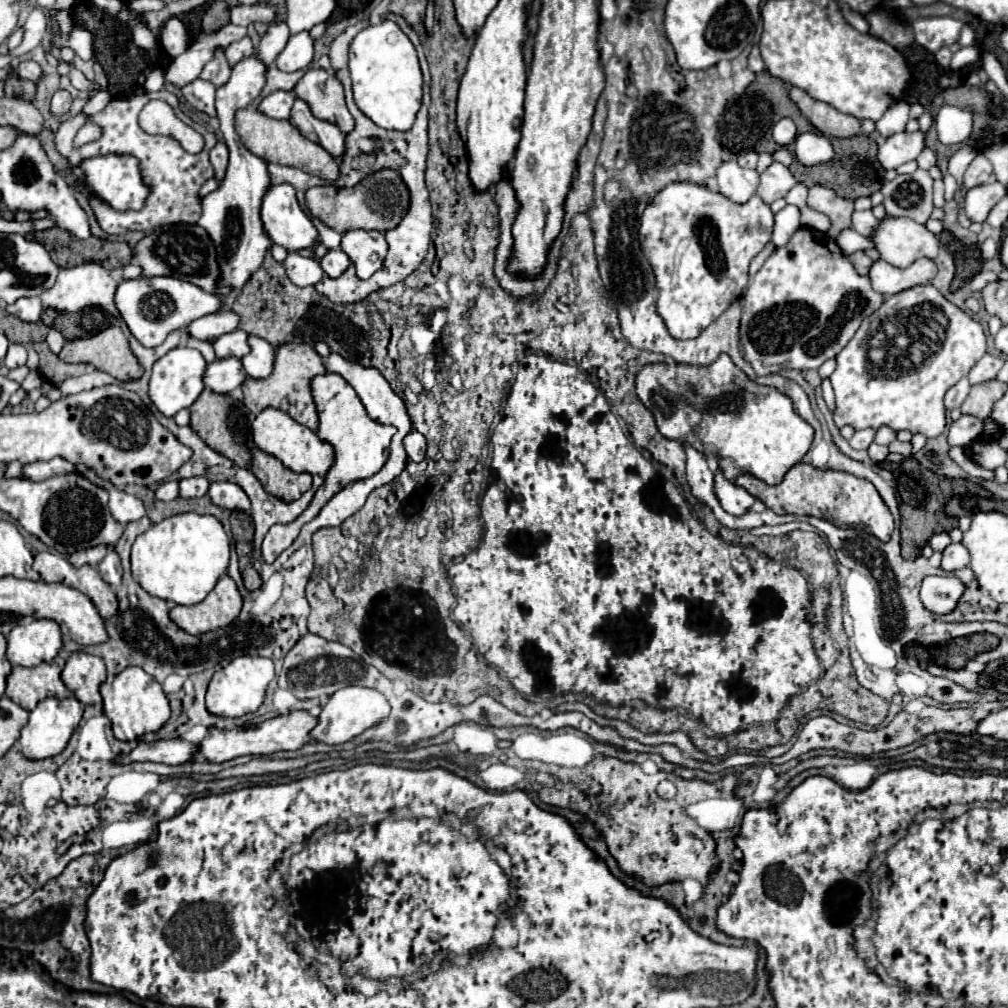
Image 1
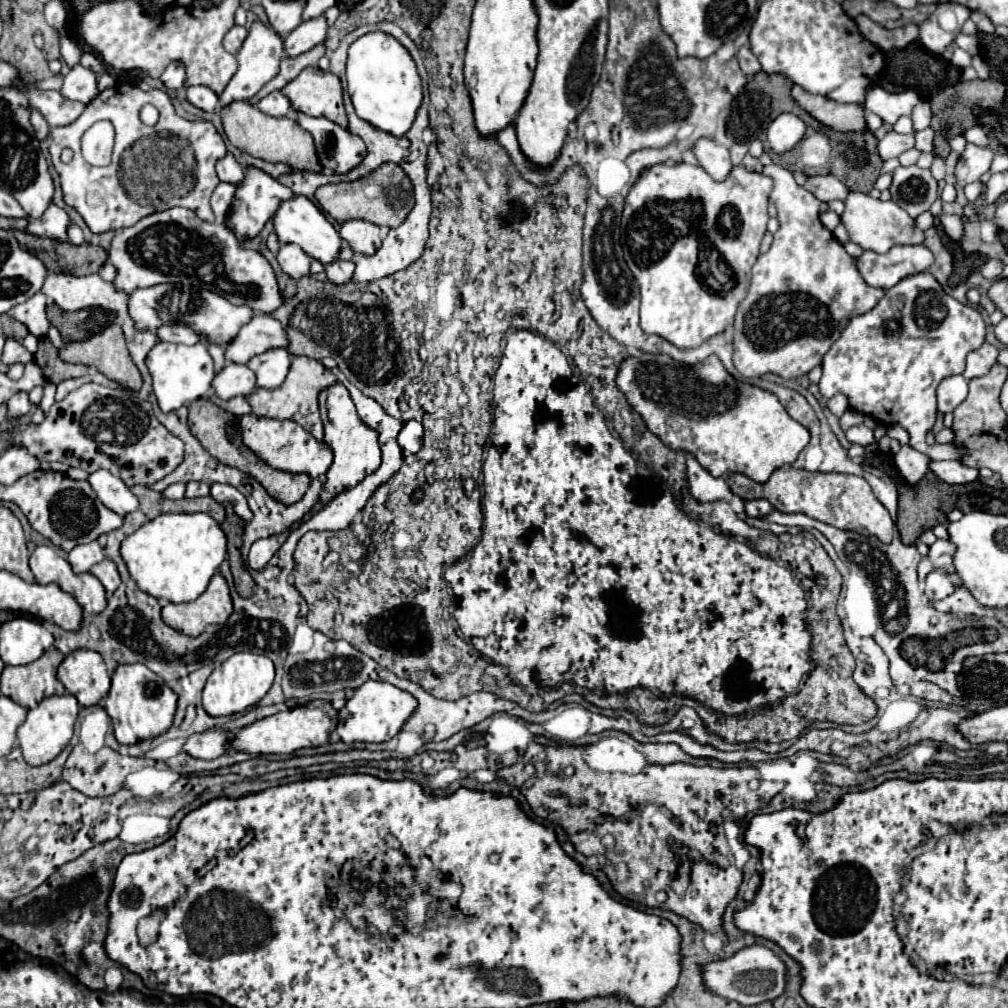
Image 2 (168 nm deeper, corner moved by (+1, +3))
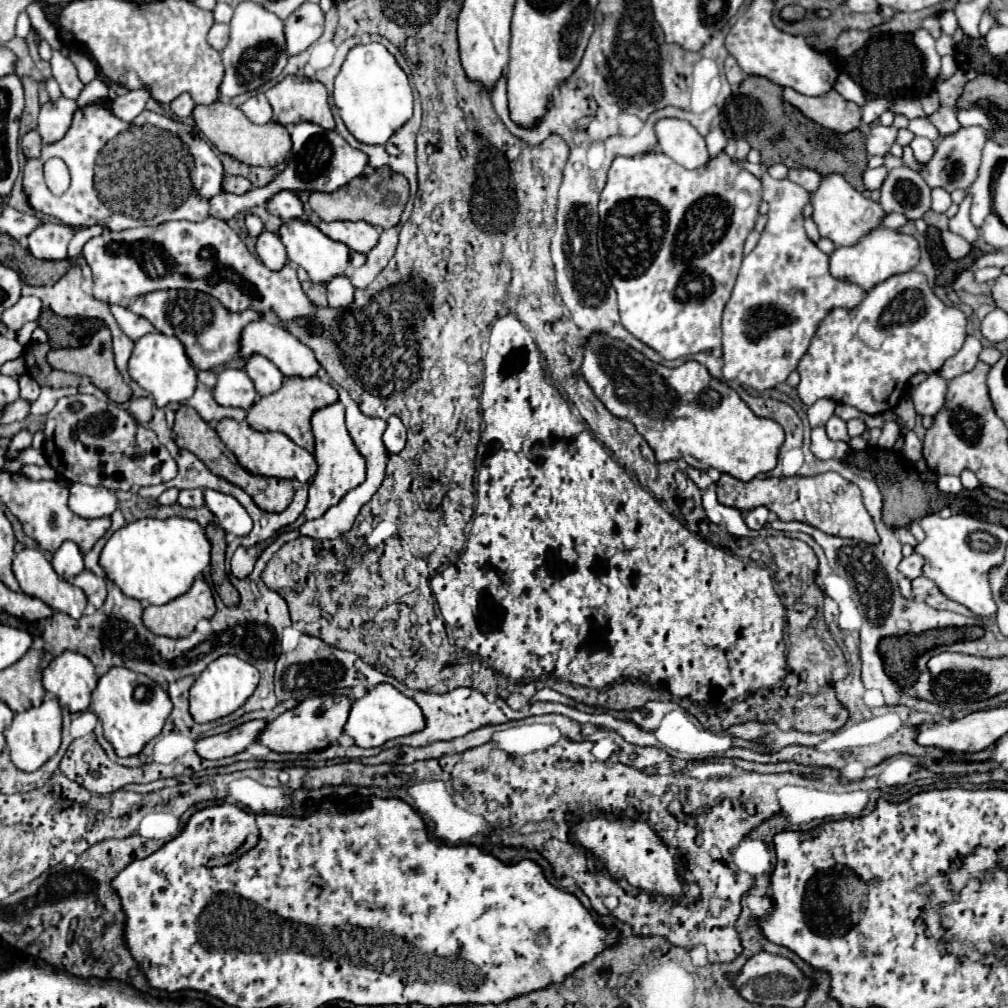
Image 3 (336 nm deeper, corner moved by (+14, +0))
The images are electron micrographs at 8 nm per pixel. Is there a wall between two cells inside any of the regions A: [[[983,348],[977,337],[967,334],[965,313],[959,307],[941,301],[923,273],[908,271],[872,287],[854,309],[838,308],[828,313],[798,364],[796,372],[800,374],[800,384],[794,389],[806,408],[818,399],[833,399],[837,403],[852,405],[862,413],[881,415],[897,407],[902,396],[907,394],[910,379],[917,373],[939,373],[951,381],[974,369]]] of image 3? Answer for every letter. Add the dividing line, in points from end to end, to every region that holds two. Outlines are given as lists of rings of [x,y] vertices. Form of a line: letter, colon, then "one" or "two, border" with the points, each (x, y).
A: two, border (967, 334), (959, 350), (939, 369), (939, 372)

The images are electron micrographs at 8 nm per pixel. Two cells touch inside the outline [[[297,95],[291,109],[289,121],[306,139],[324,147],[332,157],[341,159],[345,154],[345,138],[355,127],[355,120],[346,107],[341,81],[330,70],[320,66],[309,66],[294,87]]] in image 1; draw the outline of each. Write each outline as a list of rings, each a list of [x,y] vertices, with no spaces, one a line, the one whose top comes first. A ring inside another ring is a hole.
[[[311,65],[293,90],[297,98],[308,103],[317,119],[337,125],[344,135],[353,131],[355,120],[346,107],[345,91],[332,71]]]
[[[295,99],[289,121],[300,131],[300,134],[324,147],[332,157],[340,160],[345,154],[346,135],[338,129],[337,125],[317,119],[303,99]]]

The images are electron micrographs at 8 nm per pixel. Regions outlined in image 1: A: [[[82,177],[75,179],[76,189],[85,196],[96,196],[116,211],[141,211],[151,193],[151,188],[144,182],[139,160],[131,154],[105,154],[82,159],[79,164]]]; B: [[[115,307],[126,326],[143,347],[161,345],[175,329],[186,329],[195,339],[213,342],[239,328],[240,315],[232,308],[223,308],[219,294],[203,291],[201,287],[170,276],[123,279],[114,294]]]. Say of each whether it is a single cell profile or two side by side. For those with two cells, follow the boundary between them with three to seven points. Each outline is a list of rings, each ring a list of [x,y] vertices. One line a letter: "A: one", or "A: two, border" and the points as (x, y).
A: one
B: two, border (222, 308), (215, 313), (196, 318), (184, 327)

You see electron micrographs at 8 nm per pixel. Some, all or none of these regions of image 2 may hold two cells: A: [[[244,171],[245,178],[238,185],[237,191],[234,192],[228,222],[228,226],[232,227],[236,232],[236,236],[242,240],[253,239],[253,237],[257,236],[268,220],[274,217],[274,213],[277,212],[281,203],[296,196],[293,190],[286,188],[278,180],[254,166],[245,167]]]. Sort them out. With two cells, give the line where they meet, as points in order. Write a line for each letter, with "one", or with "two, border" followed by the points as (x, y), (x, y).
A: one

